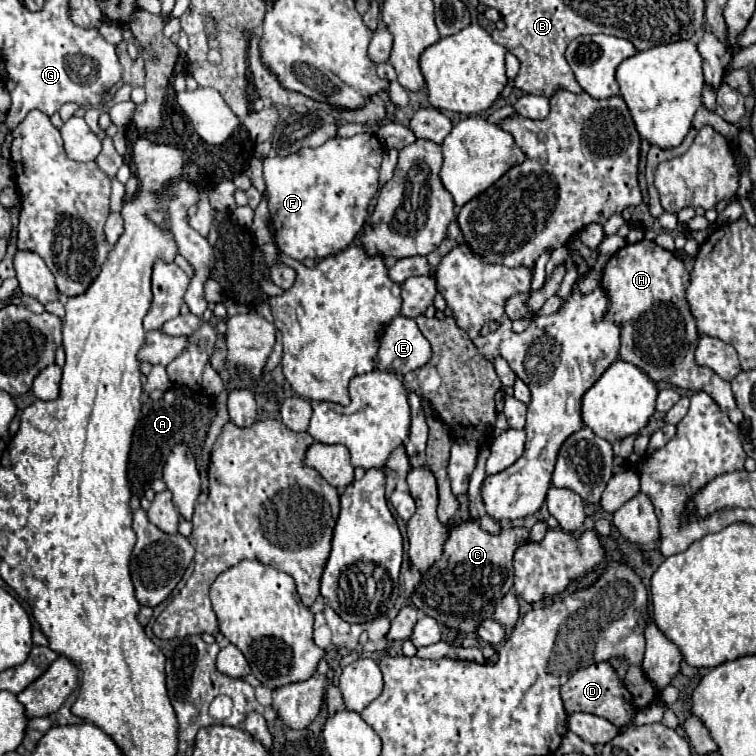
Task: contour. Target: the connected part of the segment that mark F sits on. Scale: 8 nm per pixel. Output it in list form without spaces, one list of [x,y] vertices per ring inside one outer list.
[[[374,134],[332,138],[318,148],[302,148],[286,158],[264,160],[270,220],[276,246],[294,260],[322,260],[344,250],[362,230],[368,204],[378,190],[382,144]]]

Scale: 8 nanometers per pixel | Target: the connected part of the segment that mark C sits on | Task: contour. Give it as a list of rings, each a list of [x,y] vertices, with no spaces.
[[[468,518],[456,528],[448,528],[442,558],[424,572],[420,586],[412,594],[412,602],[424,614],[458,632],[472,632],[484,618],[492,618],[494,606],[512,590],[512,560],[520,544],[528,542],[524,526],[506,526],[500,534],[490,534],[480,528],[480,522]]]

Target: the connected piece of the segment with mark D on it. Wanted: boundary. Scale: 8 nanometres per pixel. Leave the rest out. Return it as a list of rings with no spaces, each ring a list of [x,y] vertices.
[[[598,662],[592,664],[588,668],[578,670],[560,690],[562,694],[562,702],[564,702],[564,710],[568,714],[574,712],[590,712],[596,716],[602,716],[606,720],[610,720],[616,726],[622,726],[626,722],[632,720],[634,716],[634,706],[630,704],[630,694],[624,688],[624,684],[618,680],[614,668],[608,662]]]

